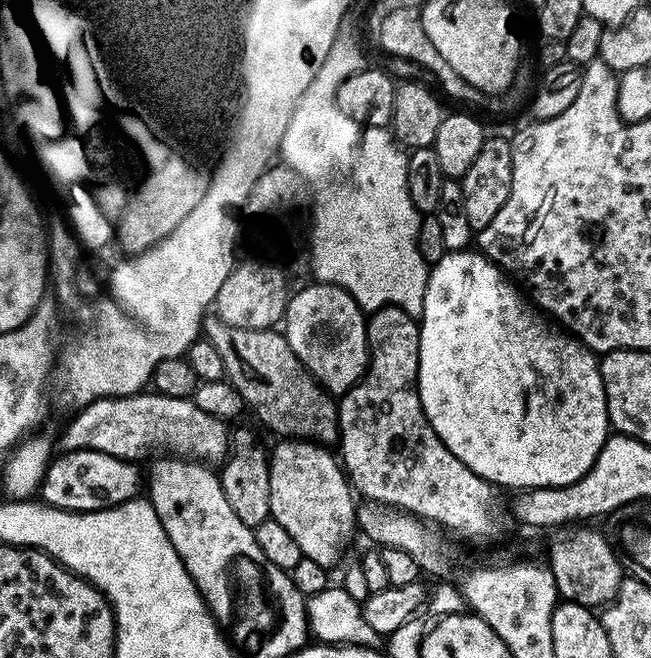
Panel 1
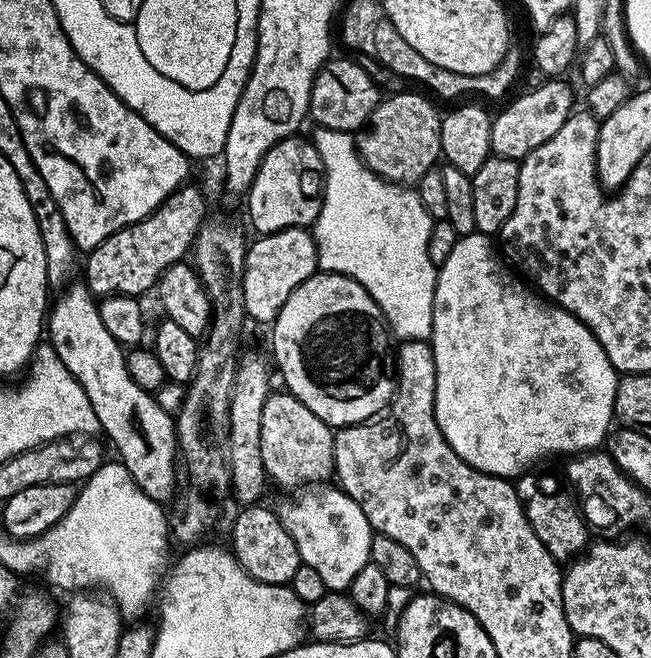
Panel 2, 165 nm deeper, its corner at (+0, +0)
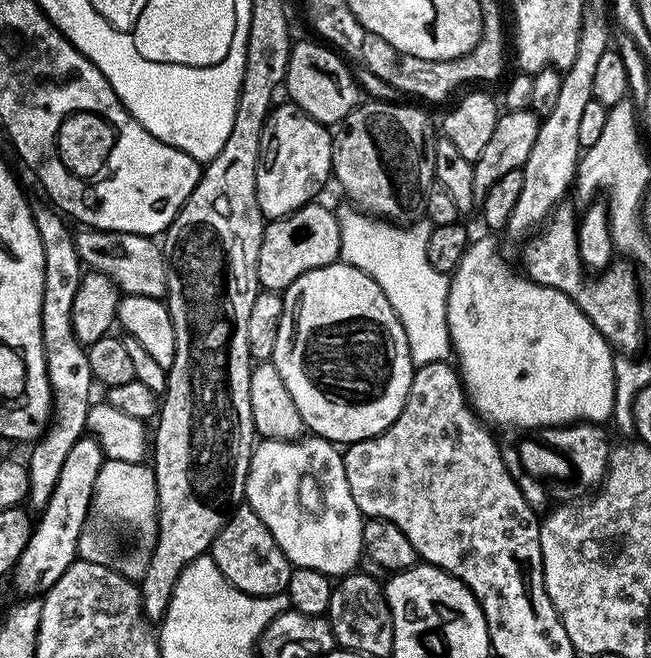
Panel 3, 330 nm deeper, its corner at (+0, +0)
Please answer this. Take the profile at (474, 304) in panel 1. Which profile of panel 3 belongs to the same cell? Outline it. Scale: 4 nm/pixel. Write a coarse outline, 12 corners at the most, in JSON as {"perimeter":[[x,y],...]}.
{"perimeter":[[473,239],[448,333],[488,426],[604,424],[614,349]]}

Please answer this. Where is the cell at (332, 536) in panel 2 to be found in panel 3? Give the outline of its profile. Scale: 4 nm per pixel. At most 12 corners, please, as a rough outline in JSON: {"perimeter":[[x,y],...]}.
{"perimeter":[[254,447],[244,497],[293,567],[346,576],[364,517],[339,447]]}

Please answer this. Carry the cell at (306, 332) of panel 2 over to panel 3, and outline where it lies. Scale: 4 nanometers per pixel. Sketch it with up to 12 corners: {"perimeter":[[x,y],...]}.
{"perimeter":[[337,262],[284,289],[270,362],[305,429],[389,428],[414,365],[386,294]]}

